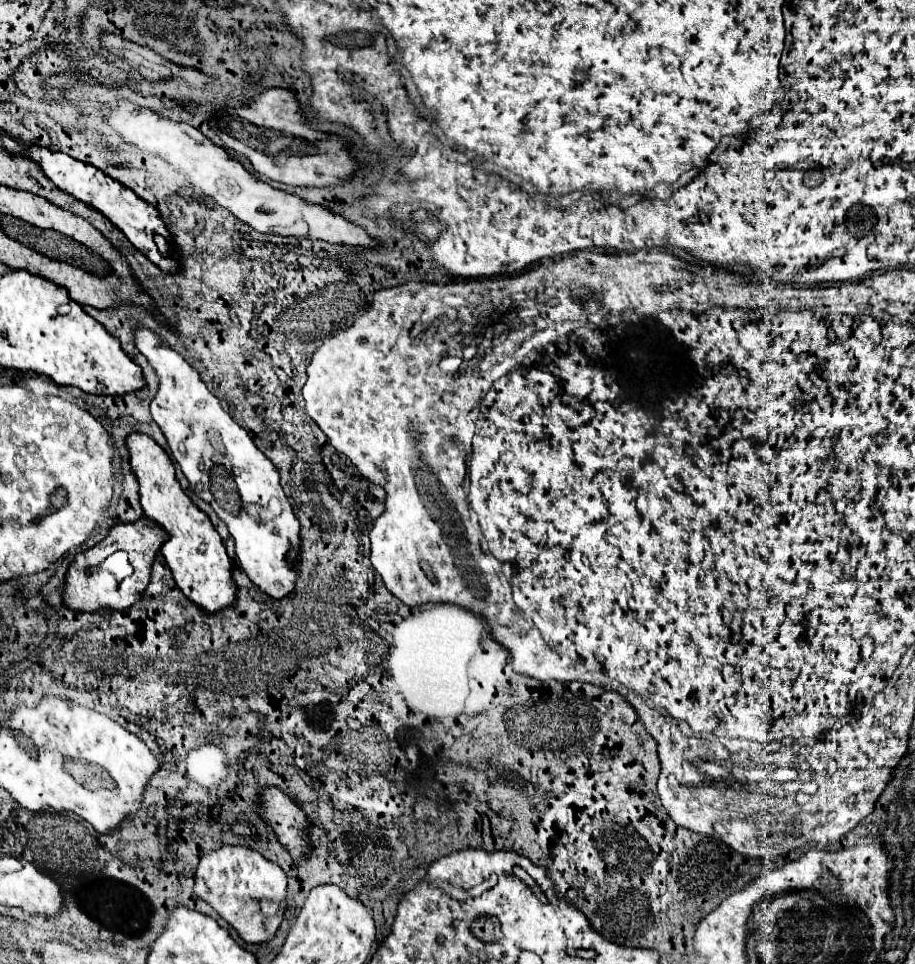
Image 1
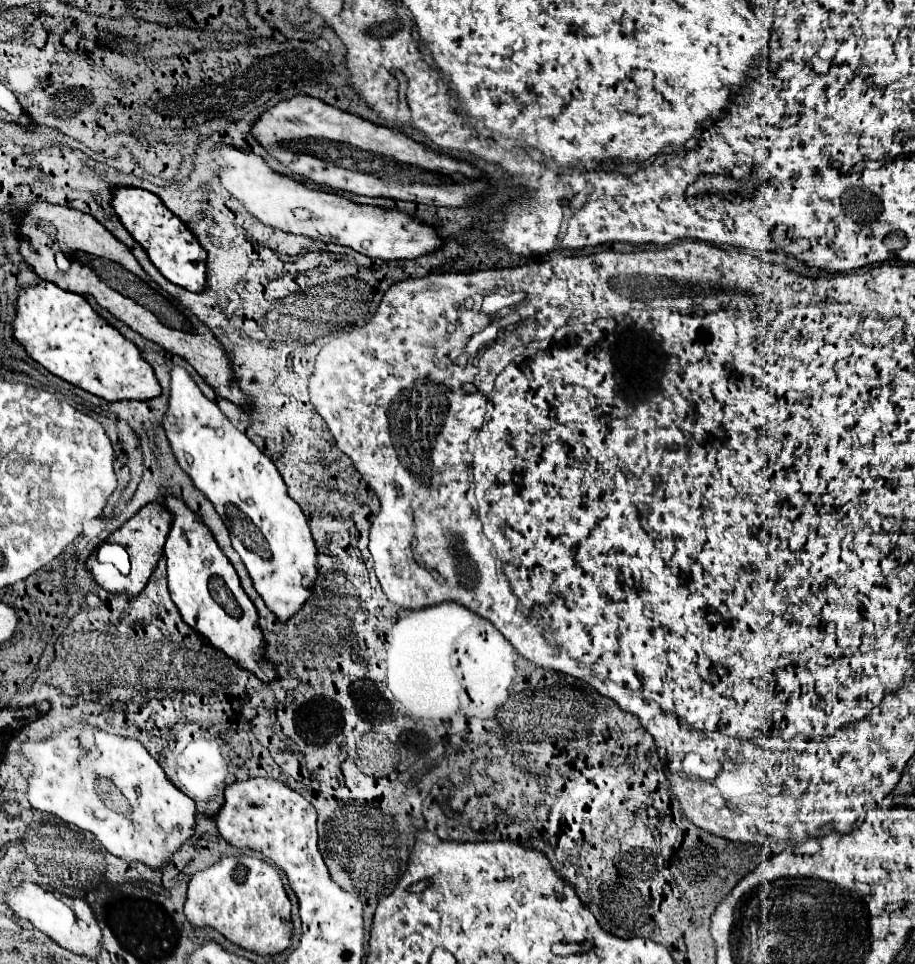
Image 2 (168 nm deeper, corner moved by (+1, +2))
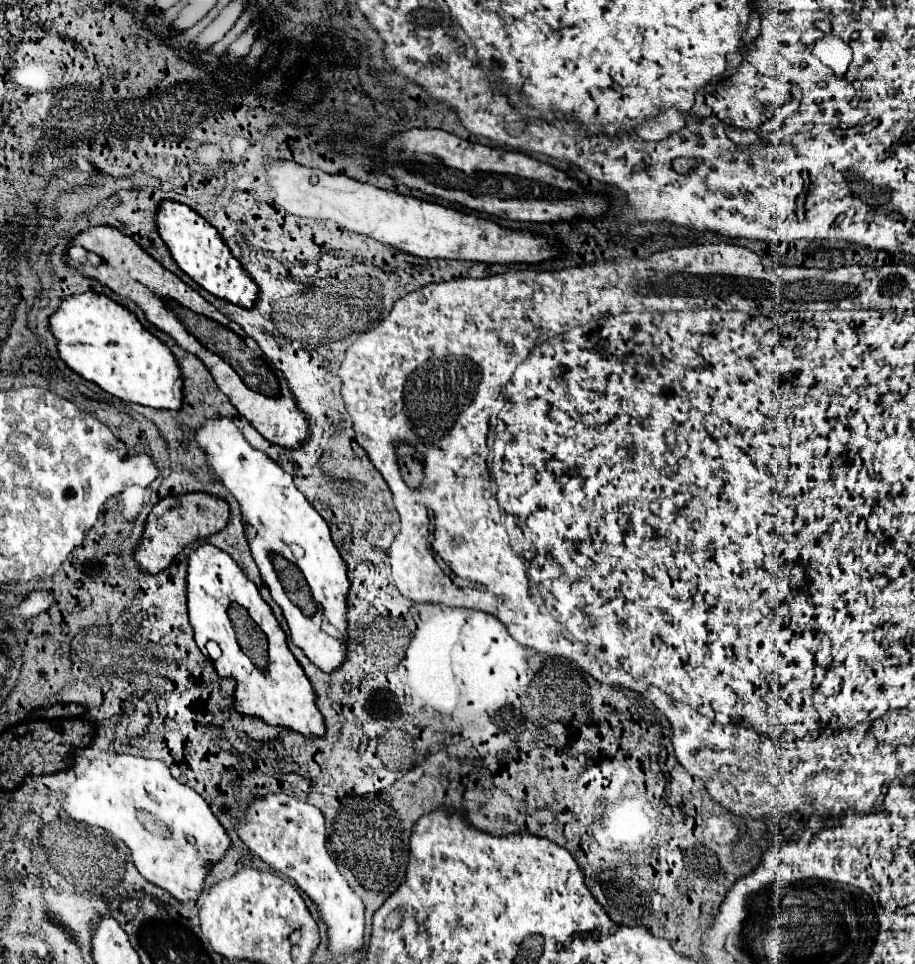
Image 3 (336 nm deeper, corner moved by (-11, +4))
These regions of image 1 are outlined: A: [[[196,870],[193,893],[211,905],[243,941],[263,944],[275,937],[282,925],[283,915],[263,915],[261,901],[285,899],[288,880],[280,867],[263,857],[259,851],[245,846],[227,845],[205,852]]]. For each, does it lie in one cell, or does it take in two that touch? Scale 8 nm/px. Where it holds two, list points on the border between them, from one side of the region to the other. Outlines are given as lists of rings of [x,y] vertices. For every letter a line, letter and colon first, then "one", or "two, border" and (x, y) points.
A: one

